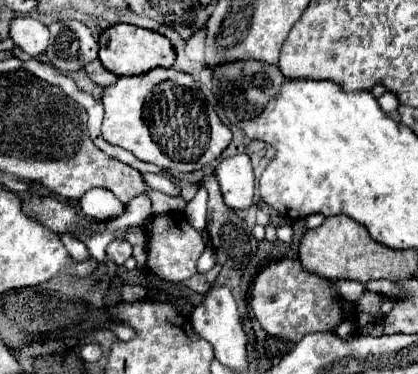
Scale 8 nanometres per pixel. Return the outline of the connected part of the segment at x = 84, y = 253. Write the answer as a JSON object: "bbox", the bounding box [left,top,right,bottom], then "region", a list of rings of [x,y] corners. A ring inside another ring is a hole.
{"bbox":[60,234,88,260],"region":[[[60,234],[62,236],[62,242],[64,242],[64,246],[68,248],[68,252],[70,252],[70,256],[74,256],[76,260],[84,260],[84,258],[88,258],[88,248],[80,242],[80,240],[76,240],[72,234]]]}

